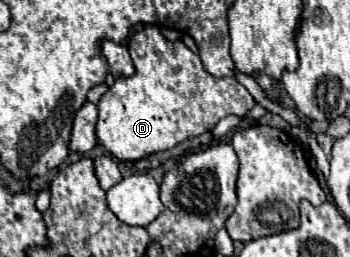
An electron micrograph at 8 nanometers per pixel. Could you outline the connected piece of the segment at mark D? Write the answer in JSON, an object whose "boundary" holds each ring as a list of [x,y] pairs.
{"boundary":[[[144,26],[144,30],[134,34],[132,40],[128,42],[128,50],[130,56],[134,58],[136,74],[130,78],[116,80],[114,86],[102,96],[98,104],[98,124],[96,124],[96,136],[100,144],[118,160],[136,162],[150,154],[170,150],[188,138],[212,130],[216,122],[222,120],[224,116],[234,114],[244,118],[248,110],[252,110],[256,104],[252,94],[236,78],[214,78],[204,70],[198,54],[194,54],[182,40],[170,42],[154,26]]]}

